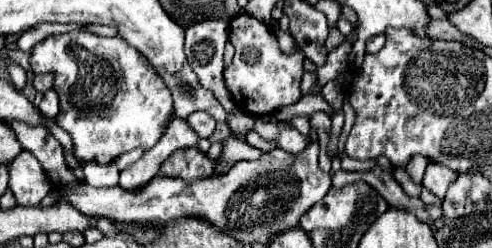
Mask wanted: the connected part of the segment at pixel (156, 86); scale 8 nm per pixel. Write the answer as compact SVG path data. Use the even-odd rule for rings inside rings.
M75 30L53 34L37 42L31 50L31 70L35 74L51 72L55 76L53 90L59 96L59 114L55 122L69 132L73 154L79 162L111 164L133 148L151 150L165 132L165 122L173 110L171 90L143 56L133 60L143 62L143 82L131 84L131 88L121 92L123 72L117 54L125 52L125 44L127 42L119 36L103 38L87 30Z

